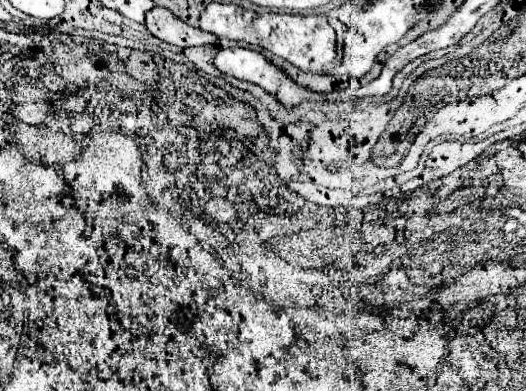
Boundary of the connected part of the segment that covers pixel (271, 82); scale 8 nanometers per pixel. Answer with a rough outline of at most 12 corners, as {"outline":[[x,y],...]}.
{"outline":[[226,48],[214,66],[232,78],[254,82],[276,96],[284,108],[306,98],[328,94],[308,92],[260,52]]}

